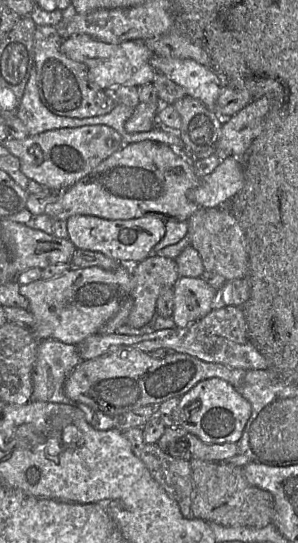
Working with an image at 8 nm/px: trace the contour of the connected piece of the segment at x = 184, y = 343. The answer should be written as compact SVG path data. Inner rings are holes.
M225 306L212 310L205 317L184 328L164 329L141 335L96 333L76 345L82 361L97 358L119 347L131 347L146 353L168 348L176 353L188 354L205 362L219 363L247 371L269 368L264 356L250 342L246 317L243 308L238 306Z

